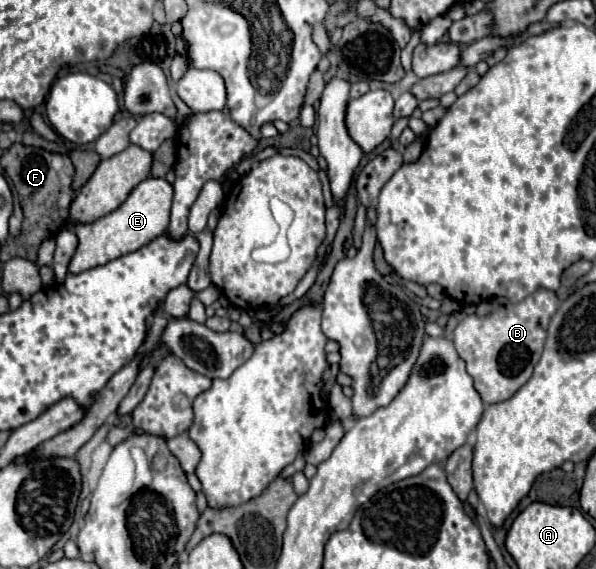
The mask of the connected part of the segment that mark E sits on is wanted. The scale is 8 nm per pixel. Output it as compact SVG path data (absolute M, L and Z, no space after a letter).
M147 177L109 215L93 221L89 225L75 225L71 231L75 231L75 235L79 237L79 247L69 263L69 271L81 273L85 269L105 265L121 255L141 249L149 241L163 235L169 225L171 199L173 199L173 187L167 183L165 177Z

